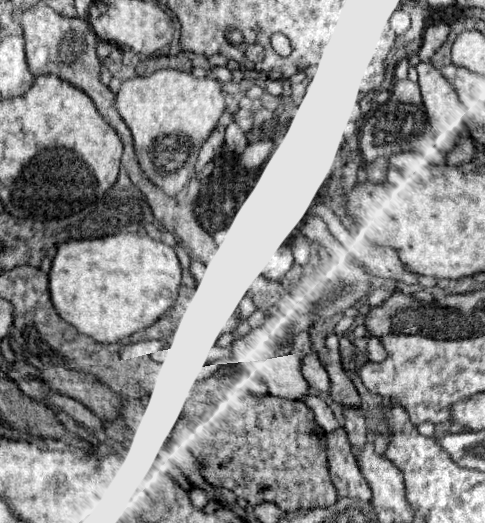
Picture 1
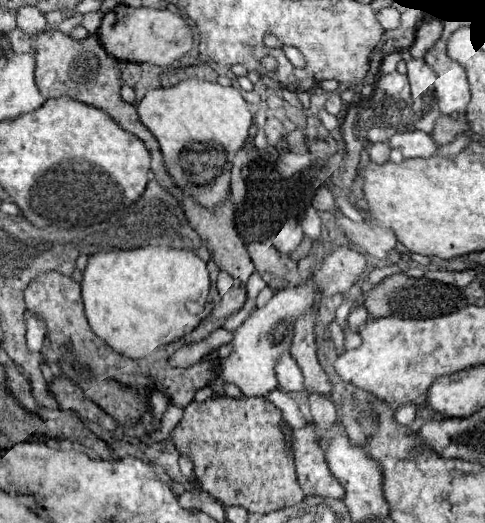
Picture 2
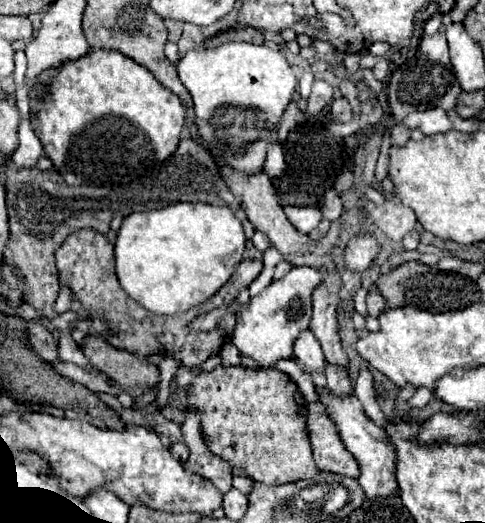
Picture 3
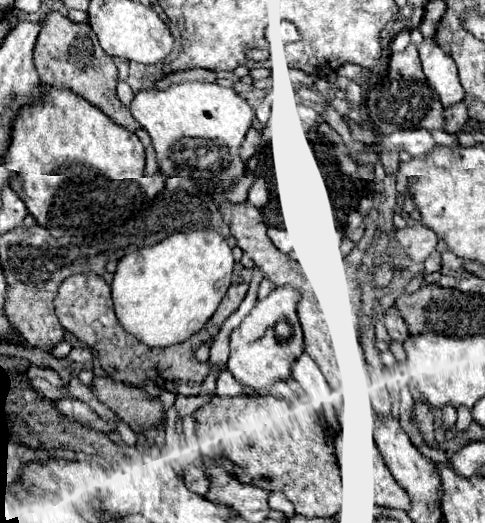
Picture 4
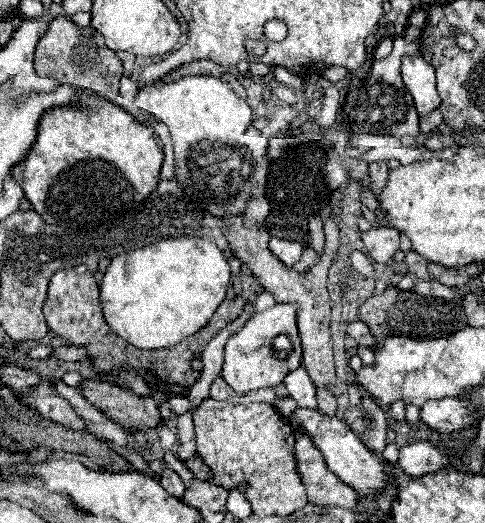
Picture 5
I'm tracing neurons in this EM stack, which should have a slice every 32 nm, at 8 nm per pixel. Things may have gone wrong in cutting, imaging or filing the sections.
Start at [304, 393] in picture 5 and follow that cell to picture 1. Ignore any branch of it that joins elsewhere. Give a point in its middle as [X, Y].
[317, 377]

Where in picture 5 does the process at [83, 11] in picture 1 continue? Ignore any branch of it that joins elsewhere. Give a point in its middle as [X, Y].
[78, 2]

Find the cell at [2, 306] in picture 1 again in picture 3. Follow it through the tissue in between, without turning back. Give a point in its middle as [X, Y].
[63, 305]

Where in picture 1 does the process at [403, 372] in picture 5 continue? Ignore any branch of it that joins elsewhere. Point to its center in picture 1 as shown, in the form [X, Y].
[431, 377]

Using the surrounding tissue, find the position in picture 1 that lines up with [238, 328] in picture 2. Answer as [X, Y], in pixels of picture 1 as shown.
[230, 346]

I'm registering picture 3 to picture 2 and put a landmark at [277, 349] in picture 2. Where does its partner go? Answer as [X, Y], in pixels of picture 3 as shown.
[295, 321]

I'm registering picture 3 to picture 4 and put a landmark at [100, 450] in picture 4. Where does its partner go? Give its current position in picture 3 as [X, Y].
[91, 410]

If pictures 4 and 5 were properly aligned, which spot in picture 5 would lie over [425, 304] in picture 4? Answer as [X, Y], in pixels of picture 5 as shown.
[389, 308]

